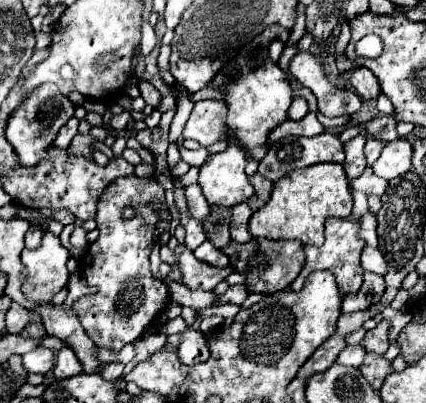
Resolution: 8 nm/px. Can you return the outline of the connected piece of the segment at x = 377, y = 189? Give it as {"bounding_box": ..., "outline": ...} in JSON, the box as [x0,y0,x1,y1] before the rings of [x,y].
{"bounding_box":[350,167,388,195],"outline":[[[366,167],[364,173],[362,173],[358,179],[352,179],[352,181],[350,181],[350,187],[352,187],[352,189],[364,191],[366,195],[382,195],[382,193],[386,191],[386,185],[388,185],[388,181],[376,177],[370,167]]]}

